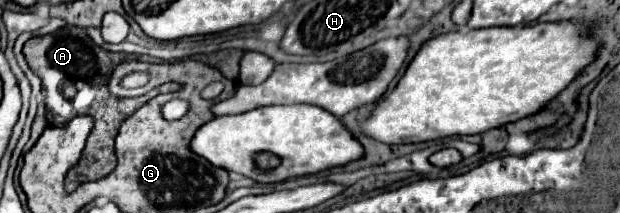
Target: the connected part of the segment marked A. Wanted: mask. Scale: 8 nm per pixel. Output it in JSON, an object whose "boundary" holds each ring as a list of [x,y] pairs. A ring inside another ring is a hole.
{"boundary":[[[65,26],[55,34],[31,38],[23,46],[23,56],[25,56],[27,64],[29,64],[29,68],[33,70],[33,74],[37,74],[41,78],[41,88],[43,88],[43,96],[45,96],[45,104],[47,104],[47,122],[51,126],[63,126],[63,124],[67,124],[69,120],[73,120],[75,116],[81,116],[81,114],[87,114],[87,116],[93,118],[93,130],[87,136],[81,160],[77,162],[77,166],[73,166],[67,172],[67,178],[65,178],[65,188],[69,192],[73,192],[83,182],[103,178],[105,174],[109,174],[115,168],[115,152],[113,152],[115,136],[117,136],[119,124],[129,114],[133,114],[135,110],[158,94],[174,92],[181,88],[180,83],[170,82],[152,89],[150,93],[147,93],[147,96],[115,98],[109,92],[107,84],[105,84],[105,74],[107,74],[107,82],[109,82],[111,70],[121,60],[123,62],[131,60],[131,56],[105,52],[103,48],[95,46],[93,40],[91,40],[91,54],[89,54],[89,36],[85,34],[83,28],[77,28],[77,26]],[[67,80],[73,82],[73,86],[77,88],[77,94],[75,94],[73,100],[65,100],[63,94],[61,94],[61,86]]]}

